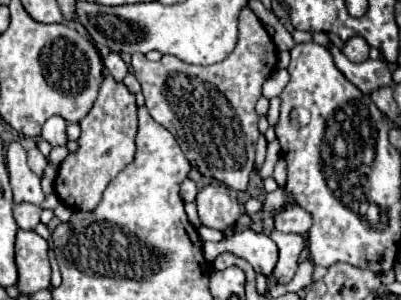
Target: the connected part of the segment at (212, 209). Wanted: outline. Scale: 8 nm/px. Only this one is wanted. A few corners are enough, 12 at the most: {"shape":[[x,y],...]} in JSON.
{"shape":[[219,182],[197,192],[203,226],[223,230],[241,206]]}

